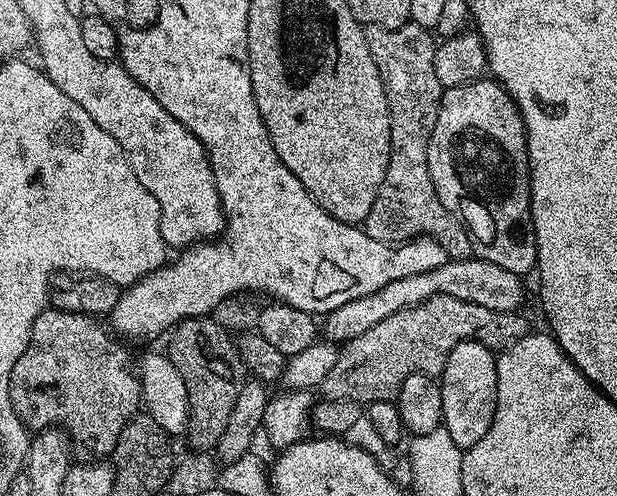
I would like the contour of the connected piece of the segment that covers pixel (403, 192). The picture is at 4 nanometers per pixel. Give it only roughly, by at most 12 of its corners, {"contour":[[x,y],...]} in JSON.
{"contour":[[367,27],[390,111],[390,161],[364,230],[431,236],[471,259],[442,205],[428,142],[444,91],[435,37]]}

